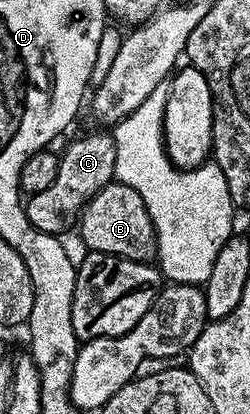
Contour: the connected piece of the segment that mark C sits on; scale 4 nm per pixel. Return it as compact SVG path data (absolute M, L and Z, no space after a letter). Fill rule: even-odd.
M96 129L100 130L74 139L65 150L62 150L58 176L54 176L54 184L50 184L46 192L38 192L27 199L28 222L34 224L36 230L55 235L67 231L77 221L78 215L87 206L89 200L103 186L115 179L116 145L107 129Z

